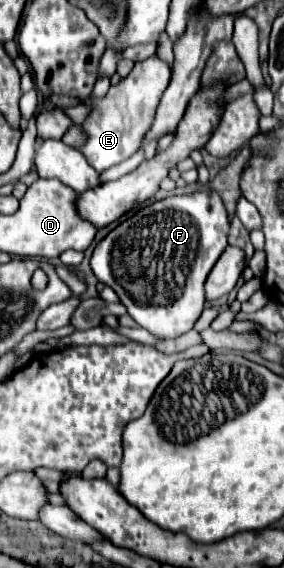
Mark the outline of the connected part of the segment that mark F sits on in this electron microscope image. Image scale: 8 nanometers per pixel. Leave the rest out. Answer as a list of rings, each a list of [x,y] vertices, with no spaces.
[[[204,187],[188,195],[170,195],[142,207],[138,213],[110,231],[94,249],[90,267],[98,281],[112,287],[126,305],[128,315],[146,331],[162,339],[176,339],[188,333],[204,309],[204,281],[218,257],[228,247],[228,211],[218,191]]]

